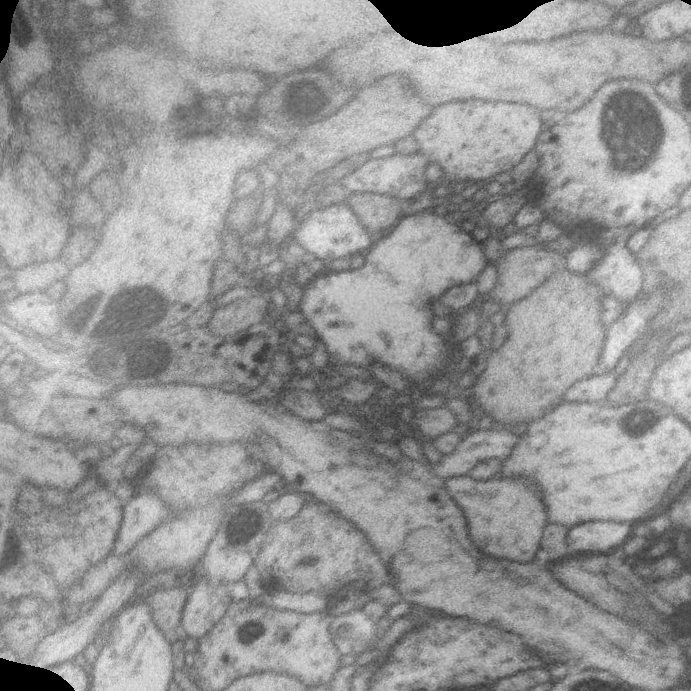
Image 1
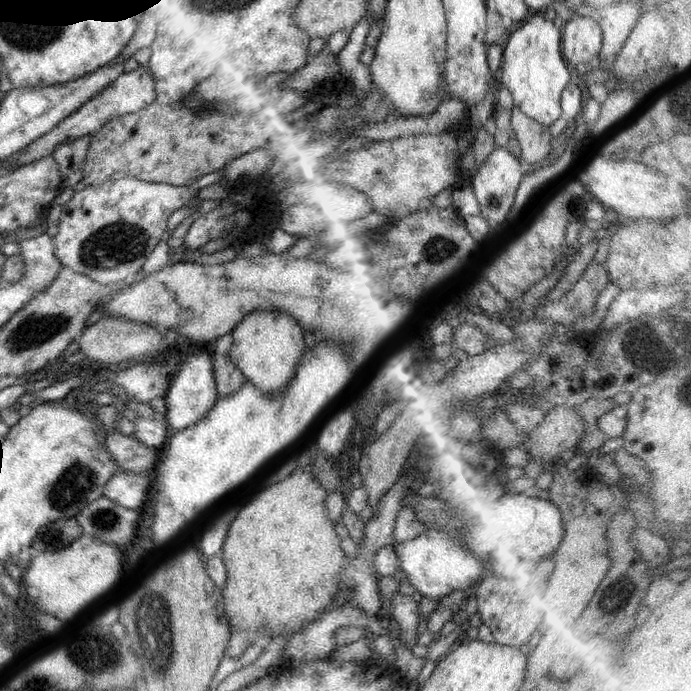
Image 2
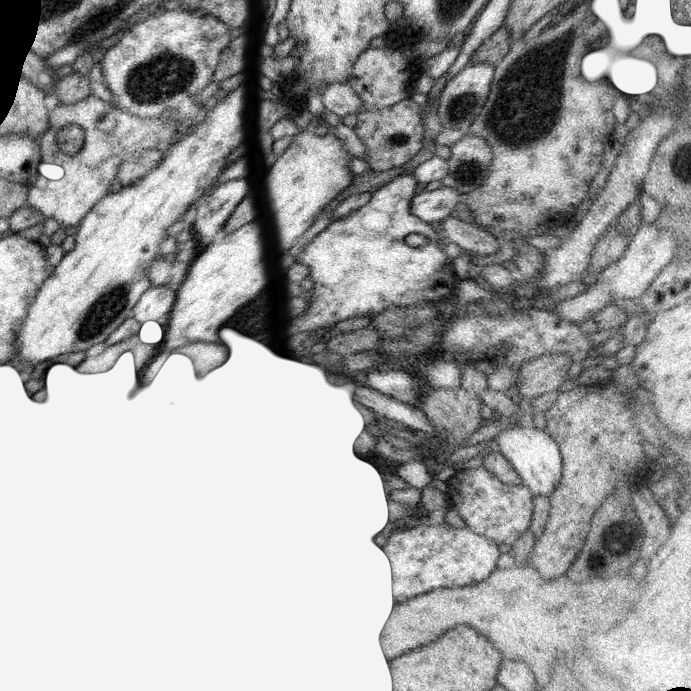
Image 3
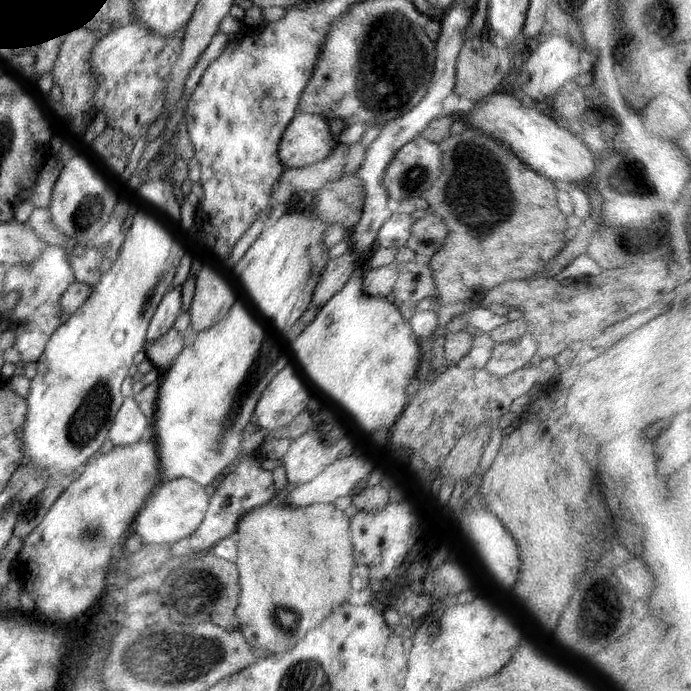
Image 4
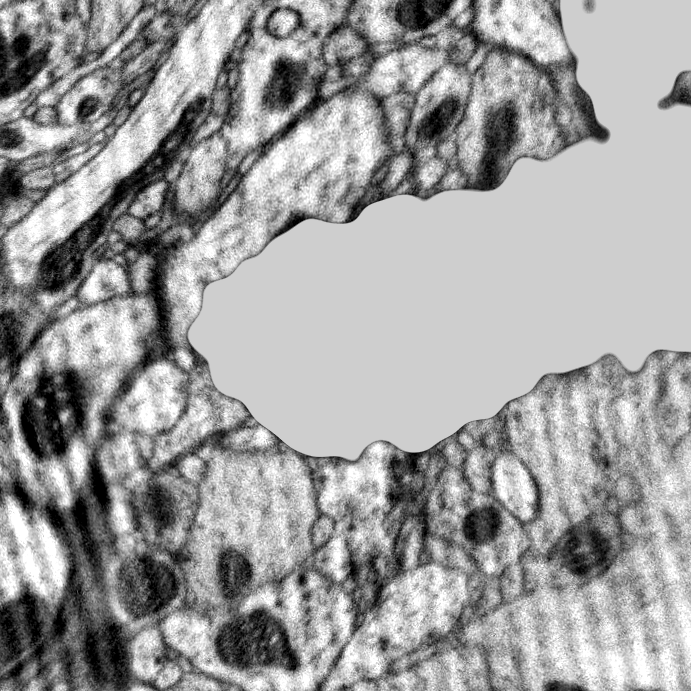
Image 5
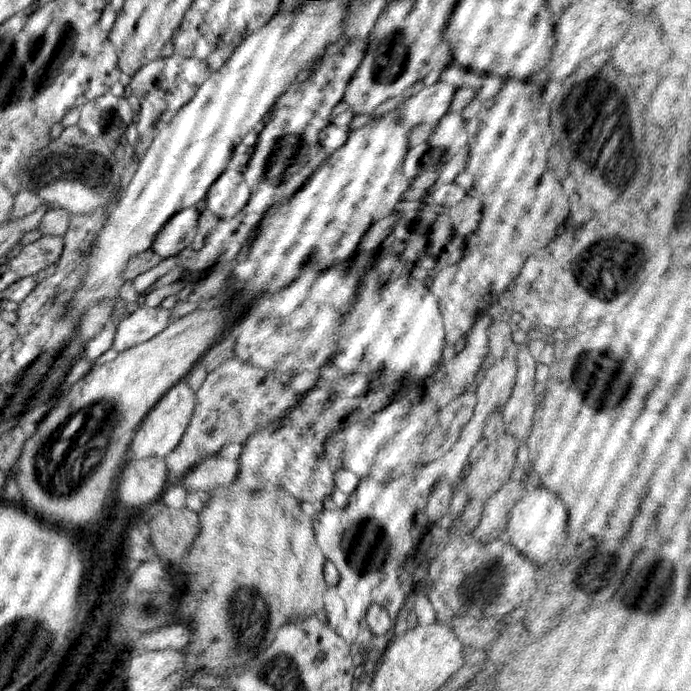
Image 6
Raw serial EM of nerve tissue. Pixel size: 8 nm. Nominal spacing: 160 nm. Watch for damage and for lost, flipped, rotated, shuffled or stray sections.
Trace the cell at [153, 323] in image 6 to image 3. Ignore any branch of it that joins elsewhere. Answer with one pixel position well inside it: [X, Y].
[155, 307]

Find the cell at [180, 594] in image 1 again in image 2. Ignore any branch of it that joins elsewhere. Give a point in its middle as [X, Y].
[534, 140]

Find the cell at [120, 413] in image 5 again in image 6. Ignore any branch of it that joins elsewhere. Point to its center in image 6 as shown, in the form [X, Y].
[164, 427]

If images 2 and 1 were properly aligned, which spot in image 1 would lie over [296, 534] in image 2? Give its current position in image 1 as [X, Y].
[535, 336]

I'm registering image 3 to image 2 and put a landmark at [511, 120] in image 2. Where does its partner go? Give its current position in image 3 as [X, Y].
[496, 13]

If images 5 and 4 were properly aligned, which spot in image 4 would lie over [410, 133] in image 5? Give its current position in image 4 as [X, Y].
[377, 202]

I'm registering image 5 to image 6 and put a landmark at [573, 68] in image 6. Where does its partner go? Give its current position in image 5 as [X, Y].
[556, 48]

